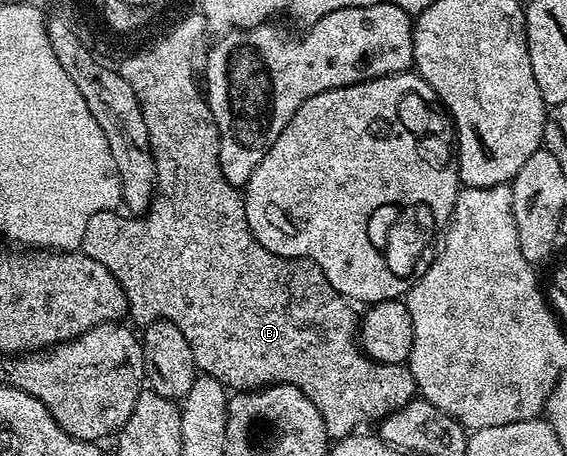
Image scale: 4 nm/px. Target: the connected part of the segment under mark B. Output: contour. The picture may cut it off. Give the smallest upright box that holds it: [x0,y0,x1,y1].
[81,18,416,440]

